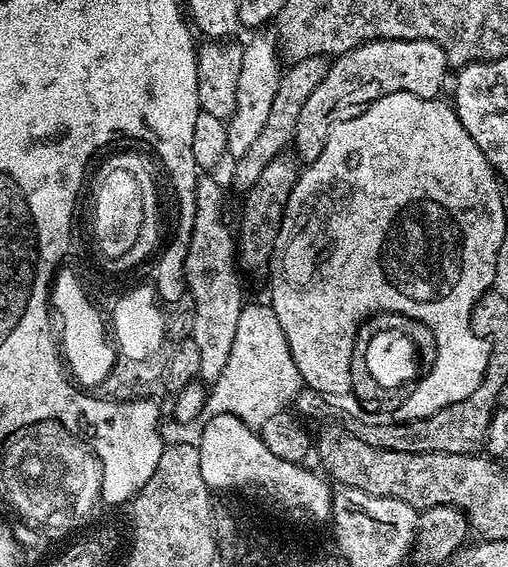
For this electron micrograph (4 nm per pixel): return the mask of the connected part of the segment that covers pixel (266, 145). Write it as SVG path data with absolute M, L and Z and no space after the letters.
M317 56L316 58L304 58L304 62L291 64L283 71L276 86L276 98L272 98L272 110L268 113L268 122L264 126L264 130L260 130L260 138L256 138L256 142L252 142L252 146L248 146L248 154L237 157L233 161L234 184L239 188L239 193L245 194L252 186L256 186L256 178L260 178L260 173L268 167L268 162L283 155L288 146L293 145L300 110L304 107L304 102L308 102L312 90L316 90L316 86L320 86L320 82L324 82L327 67L327 57Z

